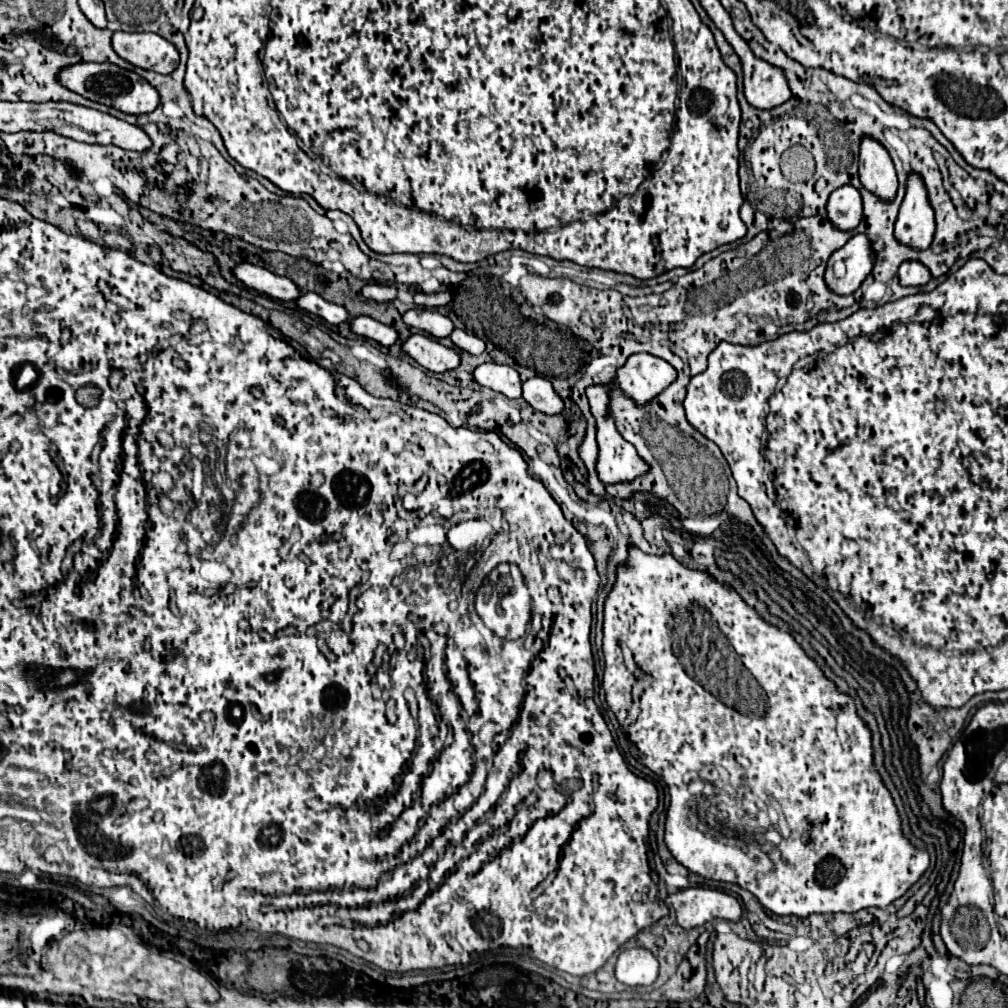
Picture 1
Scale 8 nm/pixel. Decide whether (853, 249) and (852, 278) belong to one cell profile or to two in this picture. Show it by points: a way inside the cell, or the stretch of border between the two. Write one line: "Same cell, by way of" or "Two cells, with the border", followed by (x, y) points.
Same cell, by way of (852, 273)

